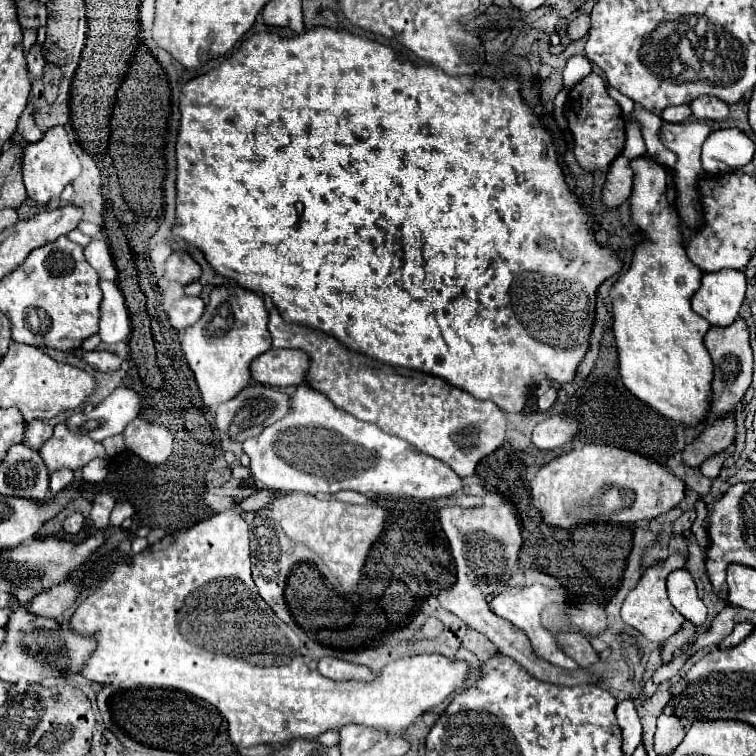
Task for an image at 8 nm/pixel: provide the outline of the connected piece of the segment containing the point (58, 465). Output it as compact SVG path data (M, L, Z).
M63 423L55 427L53 437L45 445L41 445L37 453L45 461L49 475L59 469L77 471L89 461L97 457L105 457L105 449L101 447L101 443L93 441L91 437L69 433Z

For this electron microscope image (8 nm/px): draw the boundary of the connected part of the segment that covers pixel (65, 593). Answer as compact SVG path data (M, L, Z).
M67 579L43 593L35 595L29 605L29 611L37 613L37 615L61 619L63 613L77 601L81 591L83 591L83 585L79 581Z

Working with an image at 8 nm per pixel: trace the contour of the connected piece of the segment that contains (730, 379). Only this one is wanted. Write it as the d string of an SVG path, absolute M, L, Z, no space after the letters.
M737 319L733 325L725 329L709 329L705 335L705 347L713 361L713 381L711 381L711 399L709 399L709 415L705 421L717 421L727 413L735 411L745 391L751 385L753 375L753 353L749 345L749 329L743 319Z

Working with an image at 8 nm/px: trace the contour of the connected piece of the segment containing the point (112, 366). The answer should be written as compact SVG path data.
M75 349L75 355L79 359L83 359L85 363L89 363L91 367L99 369L99 371L115 371L121 365L121 359L113 353L107 351L83 351L83 349Z

